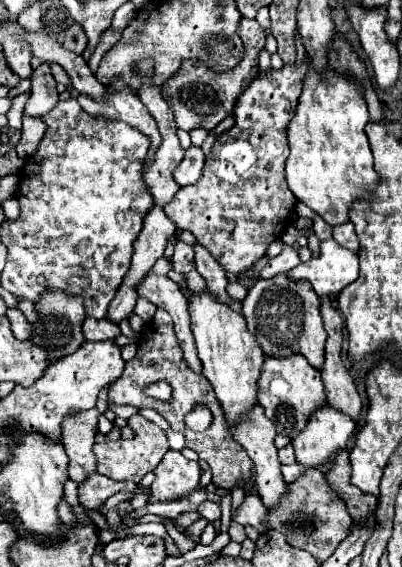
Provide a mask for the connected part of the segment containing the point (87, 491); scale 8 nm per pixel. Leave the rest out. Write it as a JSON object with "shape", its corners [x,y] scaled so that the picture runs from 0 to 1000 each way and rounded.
{"shape":[[[229,832],[219,840],[219,850],[194,857],[194,882],[214,896],[244,896],[254,885],[264,885],[289,868],[323,868],[338,864],[338,854],[328,850],[289,850],[269,840],[254,840],[244,832]]]}

